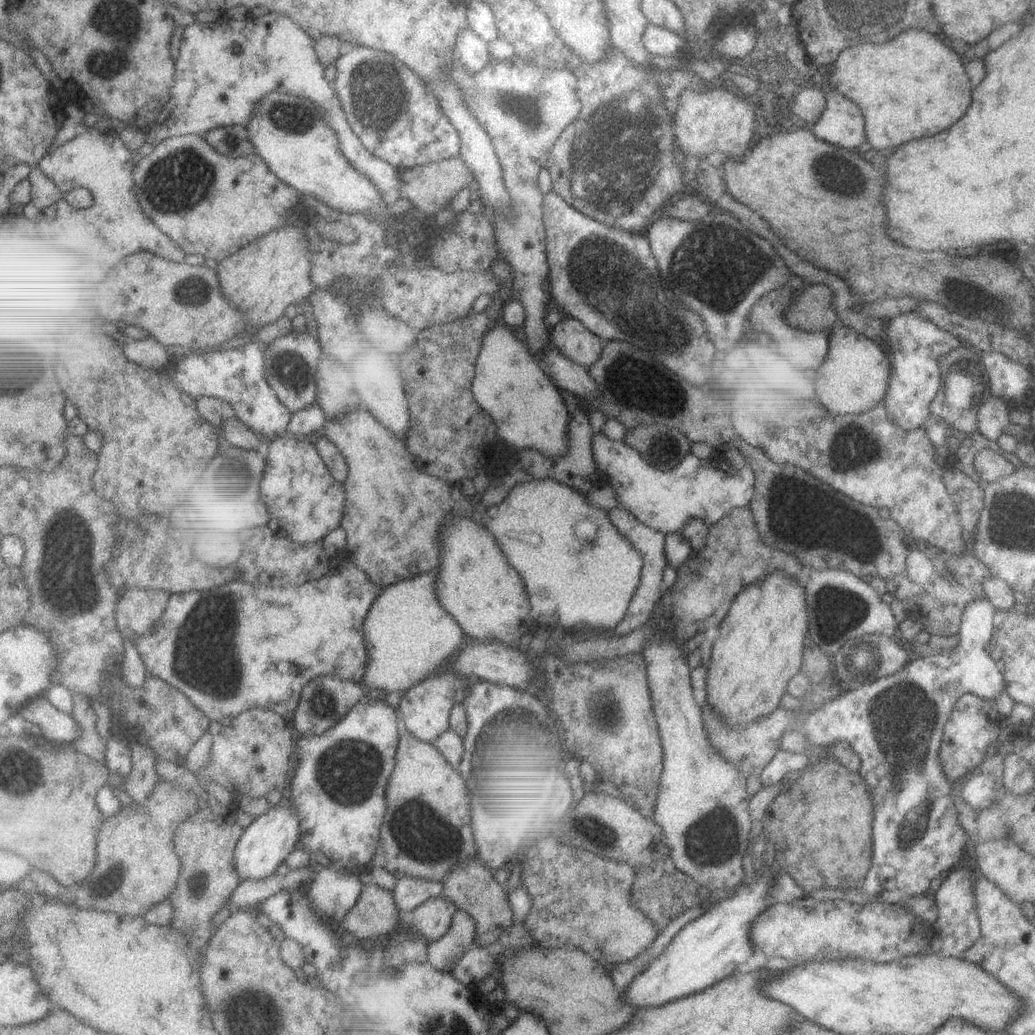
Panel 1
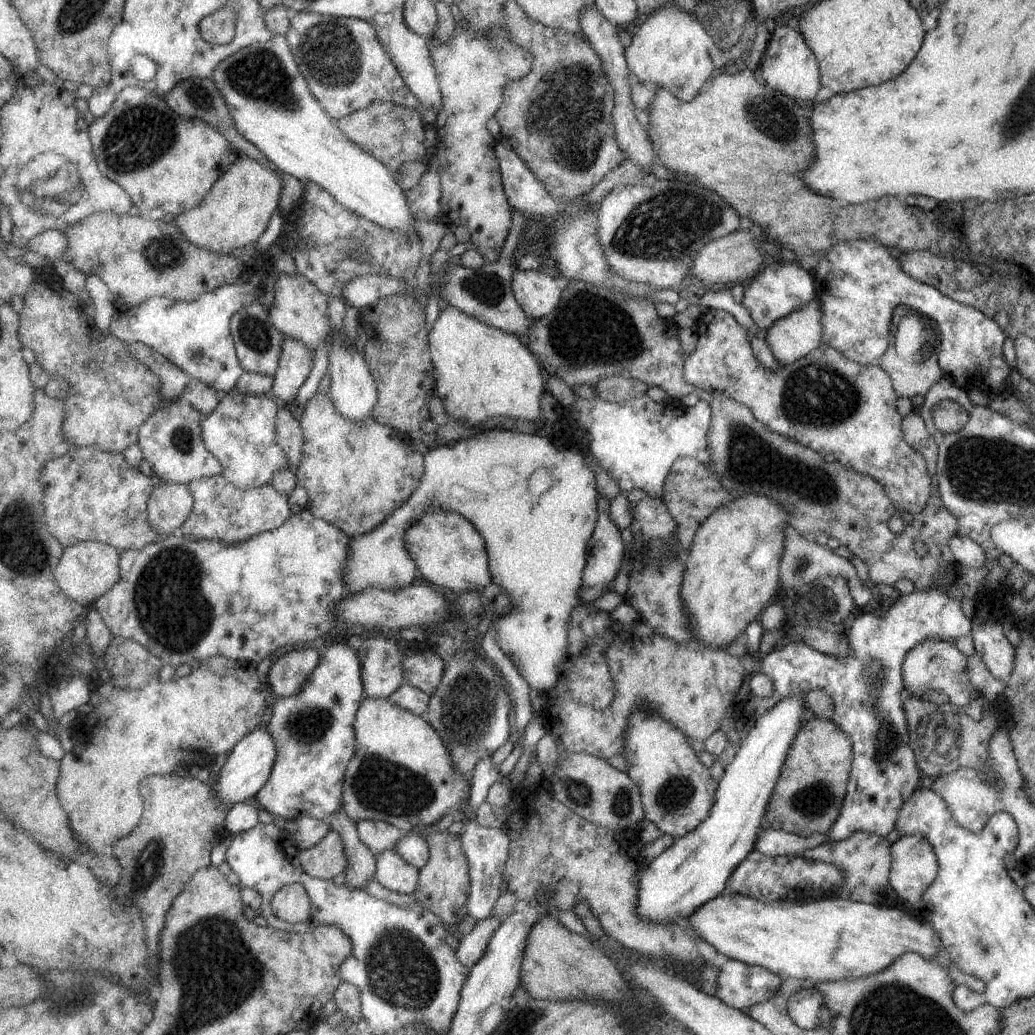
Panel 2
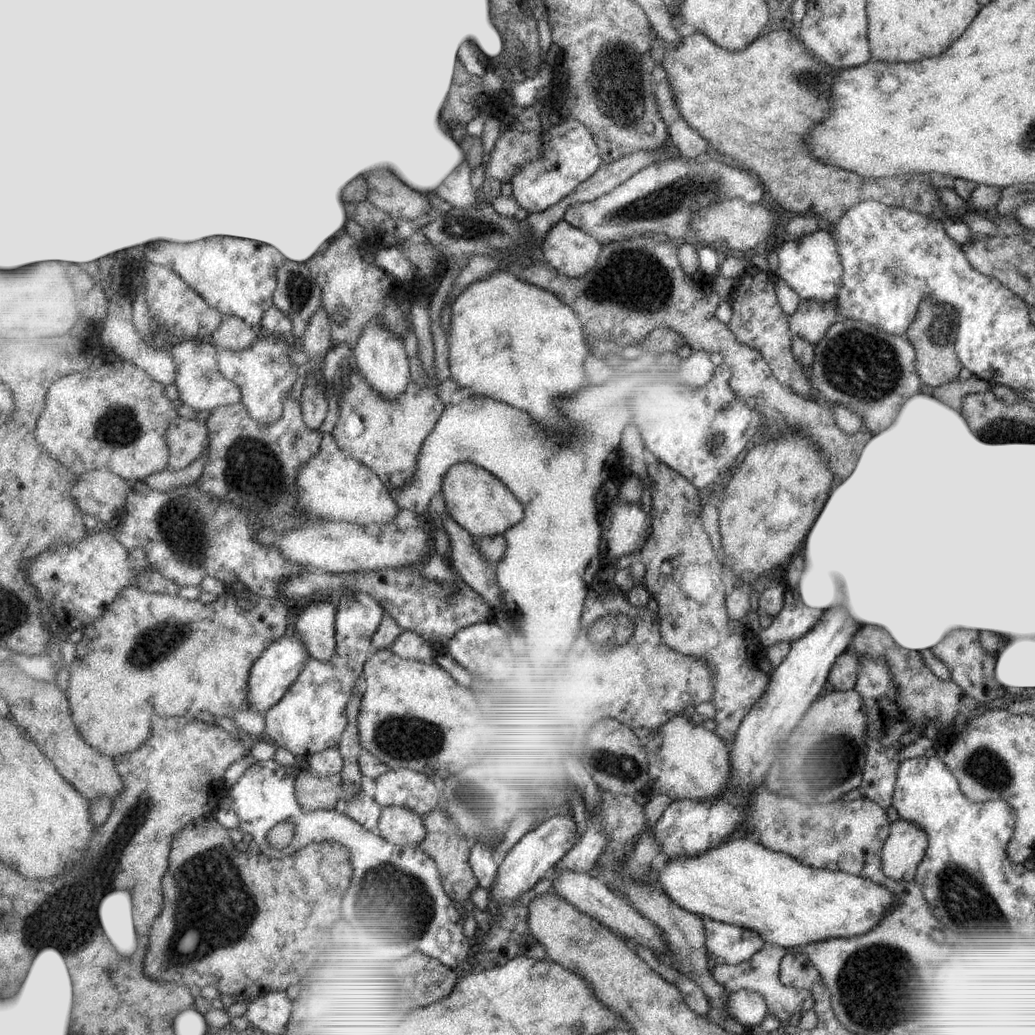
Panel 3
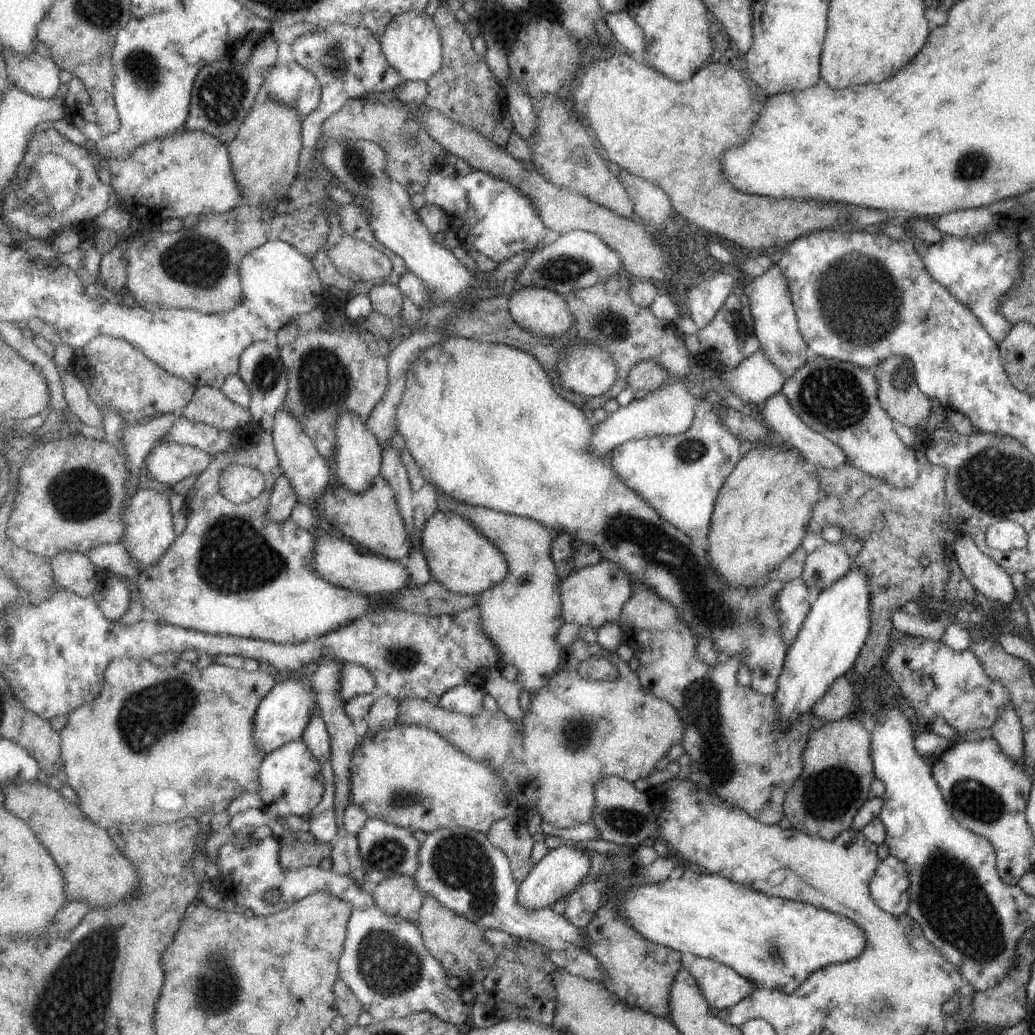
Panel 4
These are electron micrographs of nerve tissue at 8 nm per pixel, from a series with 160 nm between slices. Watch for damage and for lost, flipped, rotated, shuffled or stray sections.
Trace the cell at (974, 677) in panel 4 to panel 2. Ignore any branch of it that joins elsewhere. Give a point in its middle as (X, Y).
(933, 665)

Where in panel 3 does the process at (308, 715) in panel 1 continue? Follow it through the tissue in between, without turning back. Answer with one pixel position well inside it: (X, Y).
(318, 626)

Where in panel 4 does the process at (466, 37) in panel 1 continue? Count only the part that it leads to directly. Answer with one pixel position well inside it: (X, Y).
(413, 43)

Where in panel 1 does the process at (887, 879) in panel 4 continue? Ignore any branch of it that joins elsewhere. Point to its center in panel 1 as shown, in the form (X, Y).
(957, 927)

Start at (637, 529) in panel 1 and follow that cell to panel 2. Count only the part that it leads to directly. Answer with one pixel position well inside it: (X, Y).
(605, 555)

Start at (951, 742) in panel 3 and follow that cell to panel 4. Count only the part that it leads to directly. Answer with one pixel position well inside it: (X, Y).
(987, 792)

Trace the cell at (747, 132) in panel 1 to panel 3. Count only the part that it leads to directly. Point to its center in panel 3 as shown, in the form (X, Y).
(723, 4)

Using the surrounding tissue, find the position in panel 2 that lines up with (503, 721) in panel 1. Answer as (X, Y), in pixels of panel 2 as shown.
(462, 670)

